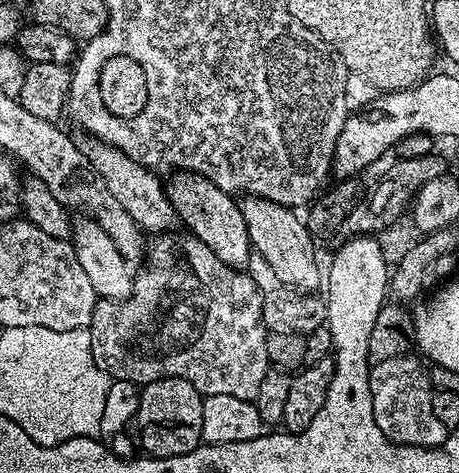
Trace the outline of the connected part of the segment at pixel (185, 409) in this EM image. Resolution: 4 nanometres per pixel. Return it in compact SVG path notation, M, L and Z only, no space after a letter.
M165 377L141 386L140 407L136 418L138 437L151 457L188 455L188 451L203 444L204 403L202 393L188 379Z

